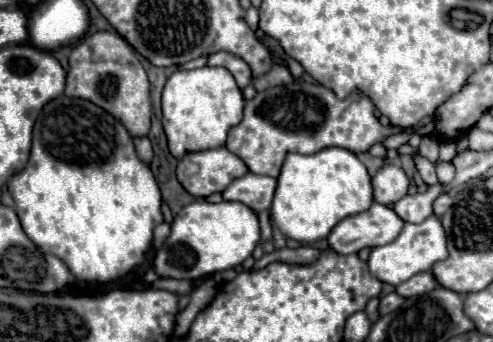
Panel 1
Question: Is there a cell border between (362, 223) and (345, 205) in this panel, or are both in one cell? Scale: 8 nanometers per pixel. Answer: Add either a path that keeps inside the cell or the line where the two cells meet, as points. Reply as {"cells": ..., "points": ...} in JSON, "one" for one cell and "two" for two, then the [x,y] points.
{"cells":"two","points":[[327,239],[330,231],[342,219],[367,211],[373,202]]}

